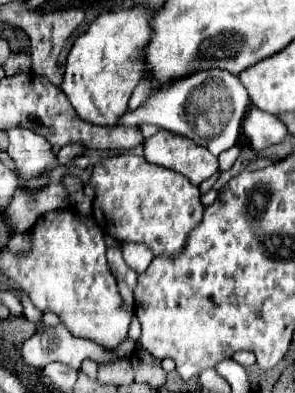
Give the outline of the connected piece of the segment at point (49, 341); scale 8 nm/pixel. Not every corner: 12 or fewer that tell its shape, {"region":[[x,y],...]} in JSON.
{"region":[[63,324],[43,326],[21,346],[33,368],[63,362],[79,370],[97,364],[129,358],[137,342],[117,348],[73,336]]}

